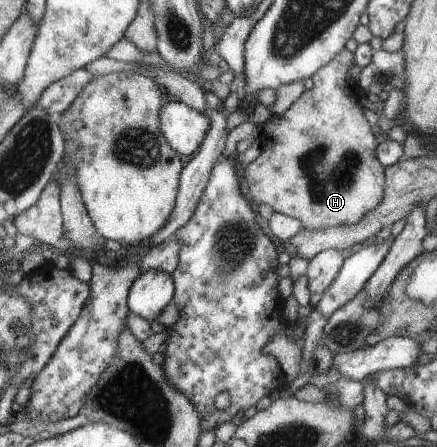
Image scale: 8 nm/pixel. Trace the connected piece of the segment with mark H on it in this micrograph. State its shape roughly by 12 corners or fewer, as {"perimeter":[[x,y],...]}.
{"perimeter":[[345,47],[243,167],[302,230],[357,223],[386,173]]}

